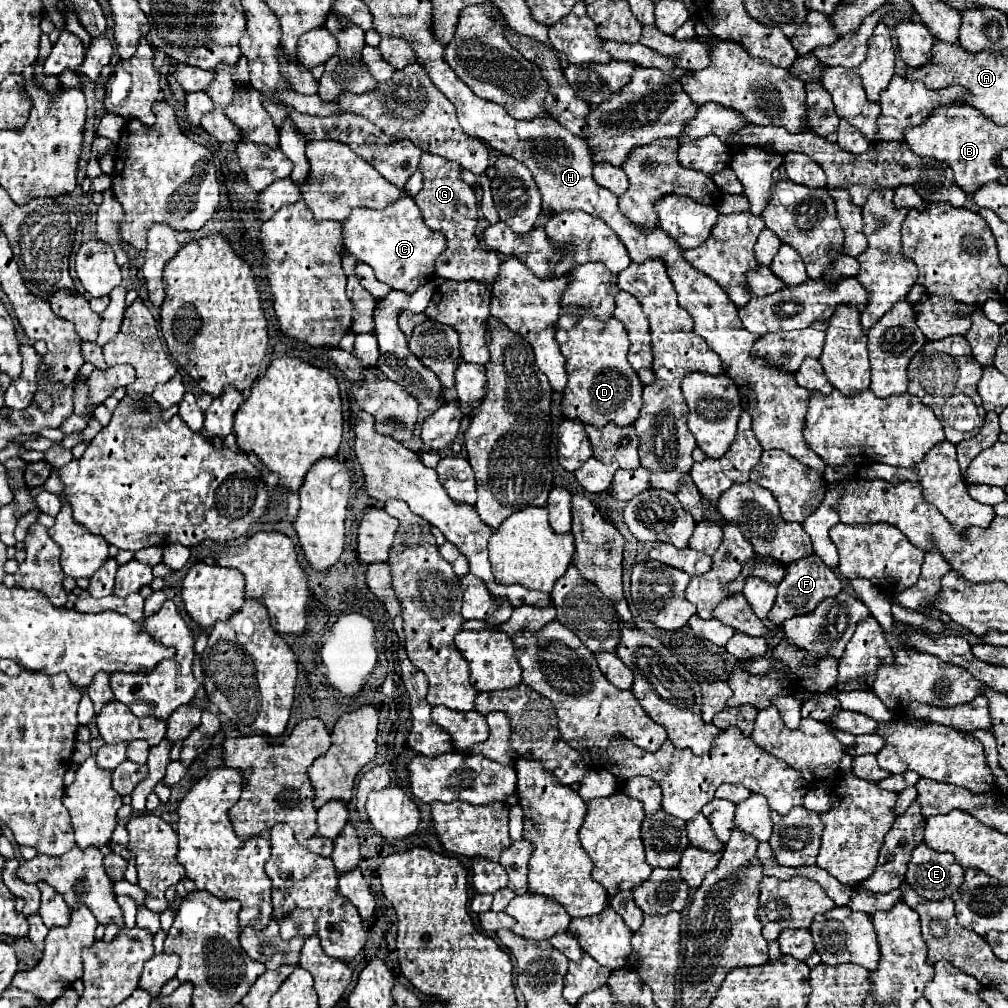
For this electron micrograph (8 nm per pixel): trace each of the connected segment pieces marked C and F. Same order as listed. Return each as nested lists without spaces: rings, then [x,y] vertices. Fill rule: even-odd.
[[[402,195],[398,203],[384,209],[352,209],[350,217],[342,221],[342,243],[350,255],[374,269],[378,281],[386,283],[394,291],[406,293],[414,293],[424,285],[422,281],[434,277],[434,263],[438,255],[446,251],[446,237],[424,225],[424,219],[410,195]]]
[[[806,559],[794,561],[794,563],[788,565],[786,579],[778,585],[778,595],[776,595],[776,601],[774,601],[774,605],[772,605],[770,613],[768,613],[768,619],[774,625],[780,627],[790,617],[806,615],[806,613],[814,611],[818,607],[818,603],[822,603],[828,597],[838,595],[840,591],[842,591],[842,583],[840,583],[838,575],[834,571],[826,569],[826,565],[820,559],[814,559],[814,563],[810,563]]]

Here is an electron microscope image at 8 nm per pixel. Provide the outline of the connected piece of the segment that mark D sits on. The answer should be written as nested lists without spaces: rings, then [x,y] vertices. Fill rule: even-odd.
[[[562,315],[560,325],[562,327],[556,327],[556,341],[560,345],[562,355],[566,357],[566,373],[568,373],[568,383],[562,391],[564,415],[568,419],[580,419],[582,423],[588,423],[596,429],[608,423],[614,423],[618,427],[632,425],[642,409],[642,383],[626,359],[630,343],[622,323],[614,317],[602,323],[598,319],[590,319],[588,315]]]

